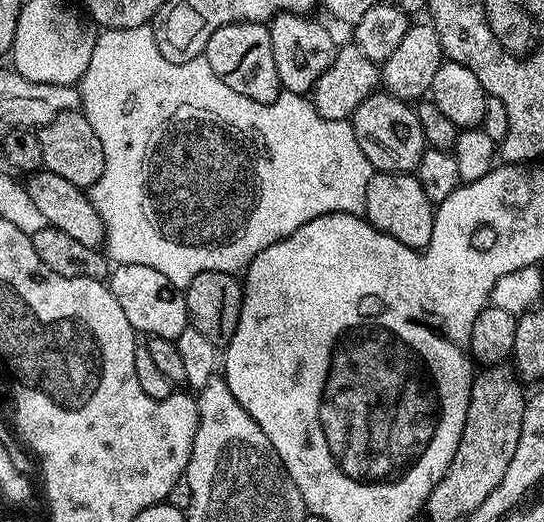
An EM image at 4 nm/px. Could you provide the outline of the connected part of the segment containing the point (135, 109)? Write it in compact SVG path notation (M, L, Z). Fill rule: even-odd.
M140 25L139 27L131 27L130 29L104 30L97 38L97 45L94 51L97 52L97 57L91 55L93 65L88 64L86 73L81 77L79 82L85 87L84 93L81 94L81 109L84 112L85 118L91 123L91 127L95 127L95 135L99 135L99 143L103 143L105 170L100 179L93 185L93 188L88 190L88 195L105 224L105 236L107 238L107 246L109 245L109 249L107 248L108 256L117 265L143 263L147 267L155 267L155 271L160 271L162 275L167 275L167 279L171 279L171 283L175 283L175 287L179 287L184 291L191 283L191 279L195 279L195 275L199 275L203 271L223 271L224 273L232 273L234 275L244 274L249 264L255 259L255 255L259 255L259 251L271 247L271 243L279 243L283 238L290 237L292 233L299 231L299 227L303 227L303 223L311 223L311 219L322 217L328 213L364 214L365 200L367 199L367 183L371 183L375 170L367 159L367 155L363 155L363 151L359 148L359 139L355 139L355 131L349 121L323 119L323 115L319 115L319 111L314 107L312 100L306 99L300 93L286 93L282 91L269 105L259 103L255 99L247 99L247 95L239 95L239 91L231 91L231 87L227 87L227 83L223 83L223 79L219 79L219 75L215 75L215 71L211 71L211 63L207 63L204 55L191 59L187 63L171 63L157 50L157 44L153 38L153 30L149 25Z

